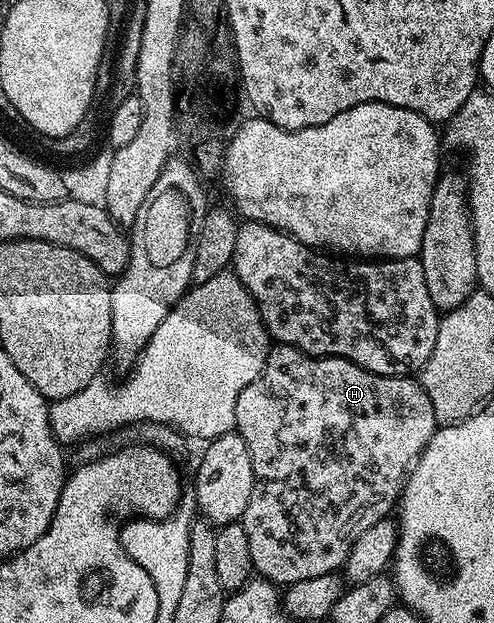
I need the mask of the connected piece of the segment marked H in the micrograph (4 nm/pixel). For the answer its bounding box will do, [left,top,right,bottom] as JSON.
[234,343,438,586]

